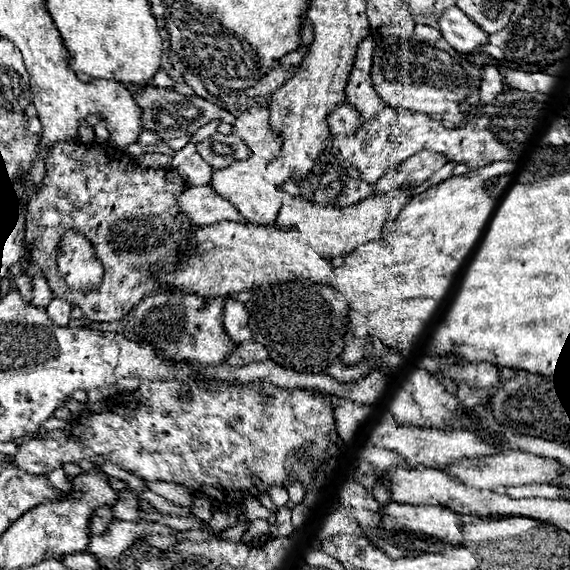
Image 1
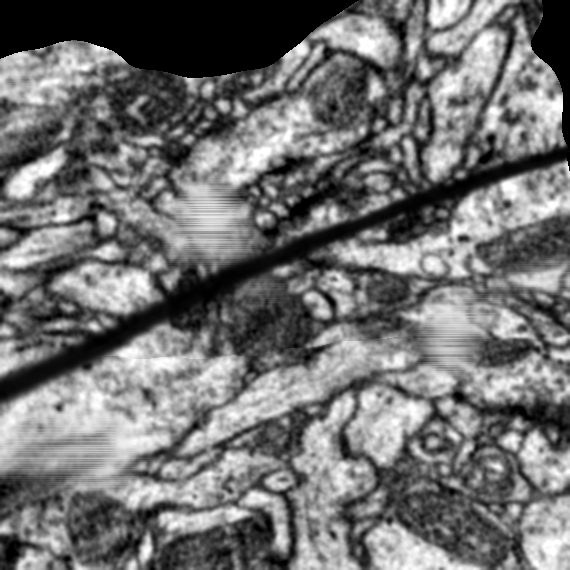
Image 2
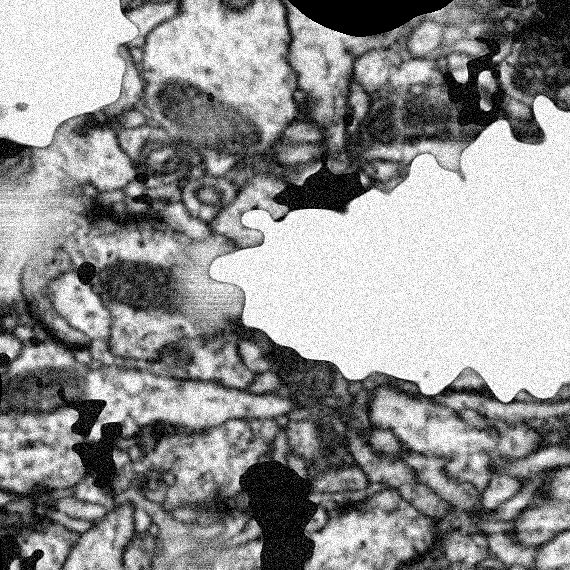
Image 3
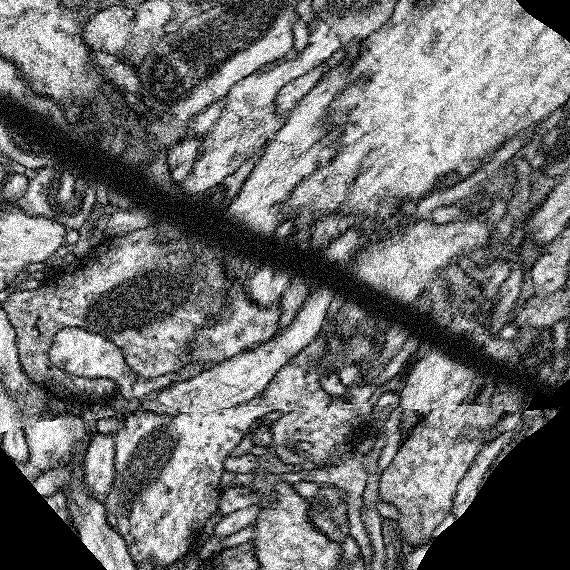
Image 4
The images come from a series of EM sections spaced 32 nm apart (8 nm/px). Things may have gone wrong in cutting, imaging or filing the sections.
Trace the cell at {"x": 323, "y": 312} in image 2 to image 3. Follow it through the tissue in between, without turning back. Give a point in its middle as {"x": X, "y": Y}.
{"x": 254, "y": 357}

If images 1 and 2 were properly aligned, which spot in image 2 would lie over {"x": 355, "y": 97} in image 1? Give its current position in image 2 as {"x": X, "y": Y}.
{"x": 278, "y": 498}

